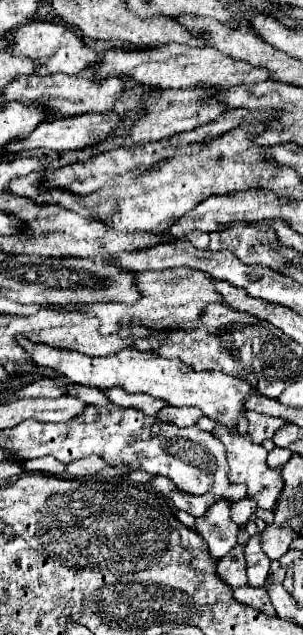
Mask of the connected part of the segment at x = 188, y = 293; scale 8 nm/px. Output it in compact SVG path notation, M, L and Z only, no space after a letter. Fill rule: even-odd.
M177 267L177 269L165 269L165 271L143 271L135 273L135 289L141 295L137 303L127 305L127 303L91 303L91 305L65 305L65 307L43 307L43 309L65 309L71 313L81 313L99 319L99 333L101 335L111 335L117 333L121 327L131 325L133 321L141 325L151 325L151 327L195 327L201 309L207 303L221 303L219 295L215 293L213 287L215 279L209 275L199 273L197 269L191 267Z

